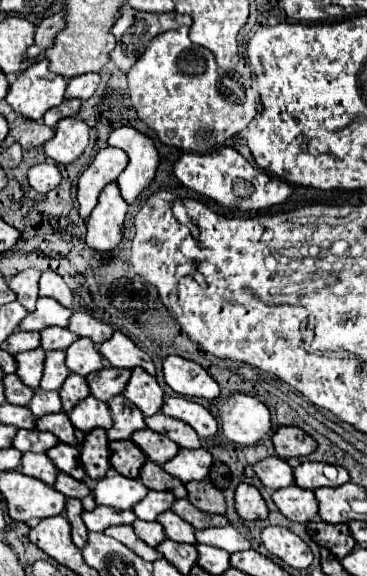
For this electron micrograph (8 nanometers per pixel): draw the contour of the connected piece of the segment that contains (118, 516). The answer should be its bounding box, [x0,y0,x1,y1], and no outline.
[82,506,136,532]

